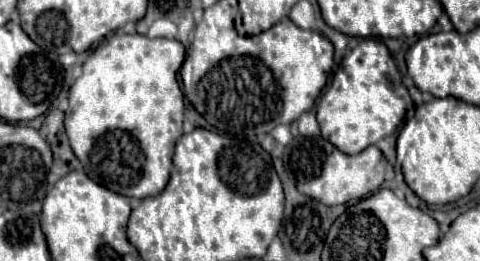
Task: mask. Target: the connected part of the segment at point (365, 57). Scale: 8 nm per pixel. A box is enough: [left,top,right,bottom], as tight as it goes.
[316,39,416,155]

